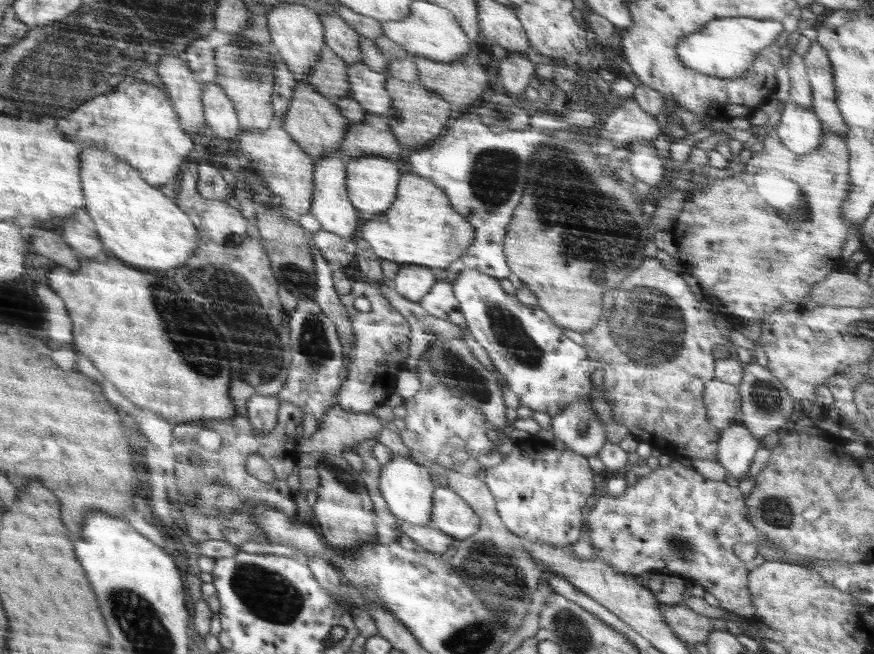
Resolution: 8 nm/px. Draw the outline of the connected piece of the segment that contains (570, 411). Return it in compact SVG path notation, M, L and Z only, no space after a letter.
M570 404L570 408L566 408L564 412L560 412L558 416L552 418L551 430L554 434L555 445L586 458L600 453L606 441L605 430L602 428L600 420L591 406L586 404Z

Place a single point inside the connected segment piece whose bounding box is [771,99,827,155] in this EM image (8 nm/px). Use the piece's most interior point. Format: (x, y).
(800, 129)

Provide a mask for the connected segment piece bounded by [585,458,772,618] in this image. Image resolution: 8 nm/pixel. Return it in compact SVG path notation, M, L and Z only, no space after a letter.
M672 459L670 466L660 467L648 476L638 478L634 486L626 487L624 494L599 497L594 508L585 511L594 555L605 560L618 572L641 575L651 571L693 581L713 594L722 608L733 611L738 617L751 618L755 613L754 603L747 589L747 574L751 565L736 557L734 549L742 543L756 548L772 546L764 538L763 532L754 528L747 519L745 496L738 487L728 486L724 481L709 480L692 467L684 466L679 459Z

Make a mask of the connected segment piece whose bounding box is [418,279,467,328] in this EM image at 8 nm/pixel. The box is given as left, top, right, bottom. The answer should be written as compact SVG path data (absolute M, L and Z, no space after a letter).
M444 279L436 281L430 292L423 296L418 303L428 314L457 324L461 328L467 328L465 318L459 311L459 302L453 293L453 283Z

